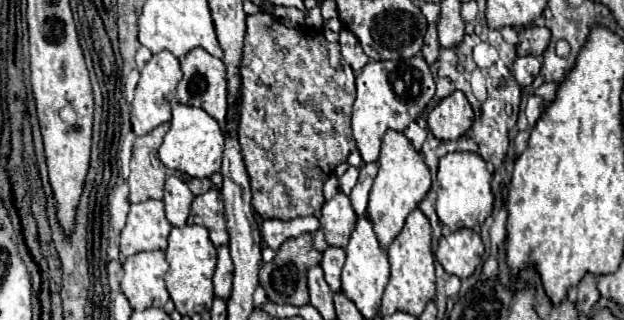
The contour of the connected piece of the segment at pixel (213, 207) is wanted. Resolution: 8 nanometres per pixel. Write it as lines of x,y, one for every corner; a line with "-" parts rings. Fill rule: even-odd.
210,188
206,194
200,194
194,198
188,224
204,226
214,246
228,244
228,230
224,222
224,202
216,188

